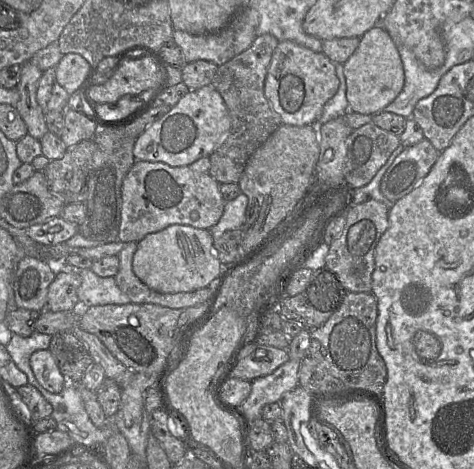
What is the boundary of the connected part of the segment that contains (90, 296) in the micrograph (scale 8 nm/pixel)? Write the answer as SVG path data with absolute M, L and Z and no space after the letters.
M90 269L74 270L81 277L77 290L79 308L102 305L125 305L131 303L117 286L114 277L100 277Z

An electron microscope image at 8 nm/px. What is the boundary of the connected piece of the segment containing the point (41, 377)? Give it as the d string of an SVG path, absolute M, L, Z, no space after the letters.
M48 349L35 351L30 357L30 366L40 385L47 391L58 394L67 385L66 378Z

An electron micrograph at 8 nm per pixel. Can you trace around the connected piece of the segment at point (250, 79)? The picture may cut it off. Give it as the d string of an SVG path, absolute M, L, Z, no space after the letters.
M271 34L256 36L249 48L218 66L212 85L223 98L231 118L229 133L209 156L209 174L218 183L238 183L251 155L282 125L264 94L267 70L278 43Z

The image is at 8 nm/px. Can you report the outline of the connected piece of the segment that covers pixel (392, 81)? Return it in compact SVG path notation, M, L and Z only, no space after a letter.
M381 24L362 35L358 47L344 63L344 76L349 110L356 113L374 116L402 91L405 82L403 63L397 45Z

